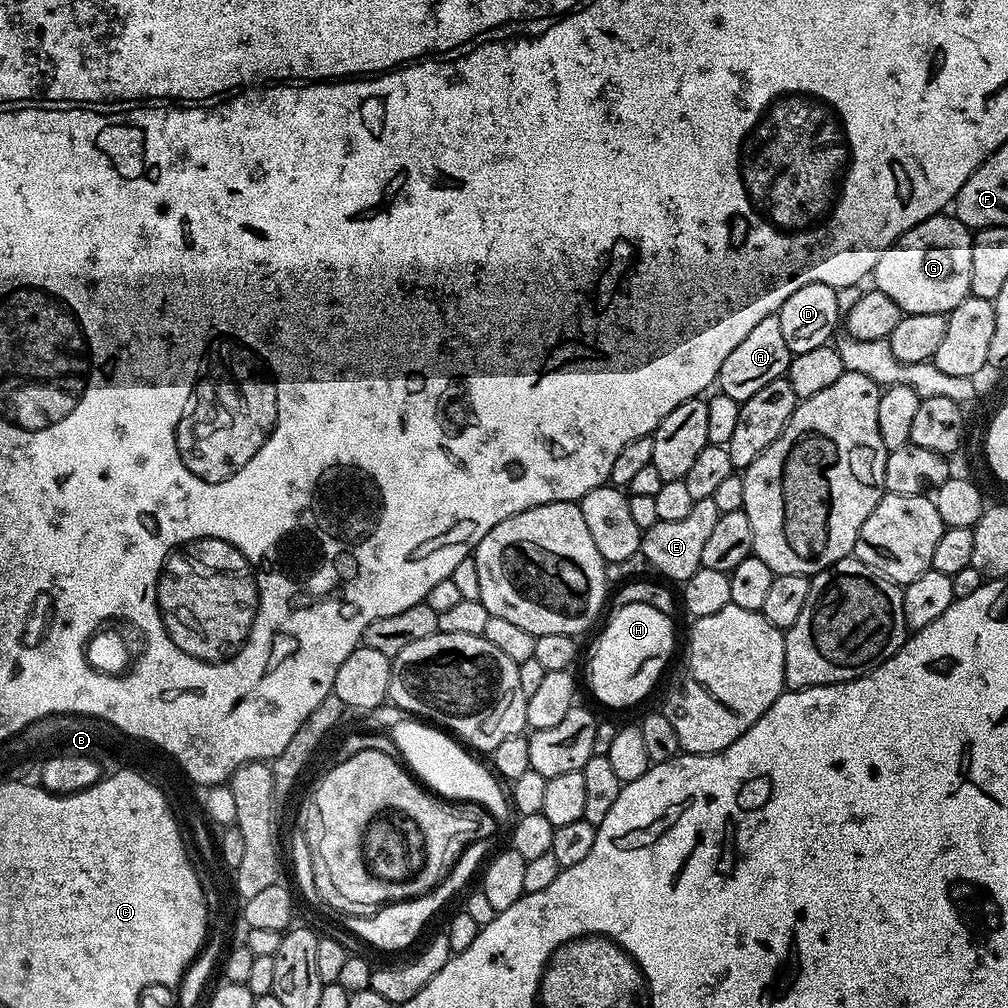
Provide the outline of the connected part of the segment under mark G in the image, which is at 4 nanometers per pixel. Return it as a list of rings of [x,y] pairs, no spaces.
[[[955,215],[926,218],[881,252],[874,273],[875,291],[894,298],[904,314],[945,314],[952,312],[972,291],[970,258],[973,233]]]

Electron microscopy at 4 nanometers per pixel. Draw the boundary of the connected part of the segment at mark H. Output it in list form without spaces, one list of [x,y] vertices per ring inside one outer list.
[[[622,605],[613,612],[588,652],[588,688],[598,703],[608,708],[628,708],[646,699],[659,682],[672,656],[676,632],[672,629],[673,617],[654,610],[654,606]]]

